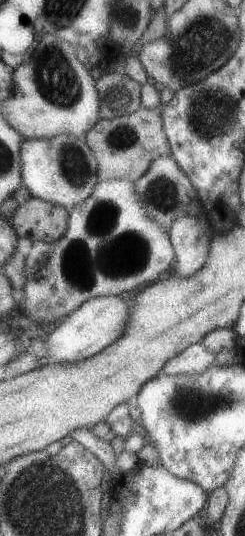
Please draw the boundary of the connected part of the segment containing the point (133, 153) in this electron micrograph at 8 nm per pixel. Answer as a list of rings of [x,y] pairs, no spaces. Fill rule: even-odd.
[[[139,106],[133,113],[121,114],[110,120],[101,119],[86,131],[85,141],[95,156],[99,182],[110,179],[134,182],[156,157],[170,154],[158,107],[145,109]]]

